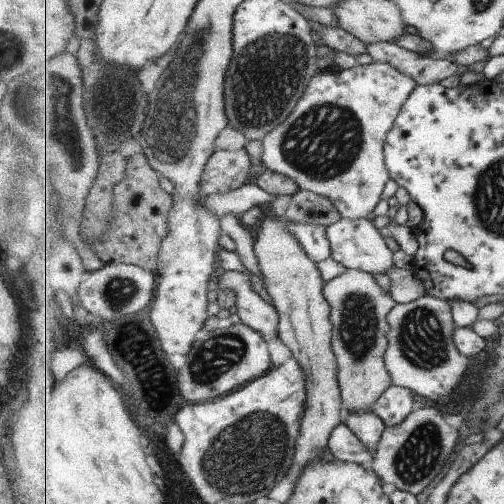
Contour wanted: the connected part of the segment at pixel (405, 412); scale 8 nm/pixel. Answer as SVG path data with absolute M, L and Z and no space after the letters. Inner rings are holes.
M392 385L374 405L374 411L387 427L399 426L413 412L414 393L407 388Z

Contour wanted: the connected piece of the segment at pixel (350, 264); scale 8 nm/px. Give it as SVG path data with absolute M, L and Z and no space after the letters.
M339 220L327 227L327 238L329 238L332 258L349 269L360 269L370 274L387 275L393 270L393 252L387 246L381 229L375 228L371 220Z

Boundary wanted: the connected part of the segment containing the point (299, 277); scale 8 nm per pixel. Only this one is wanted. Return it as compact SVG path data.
M271 209L256 226L254 254L266 291L279 312L279 337L307 372L306 412L289 472L289 480L296 485L311 464L322 460L325 449L327 454L332 432L343 423L342 390L339 388L339 370L332 344L334 325L331 321L331 304L327 302L326 281L318 264L303 250L303 244L291 230L287 218L276 215Z

